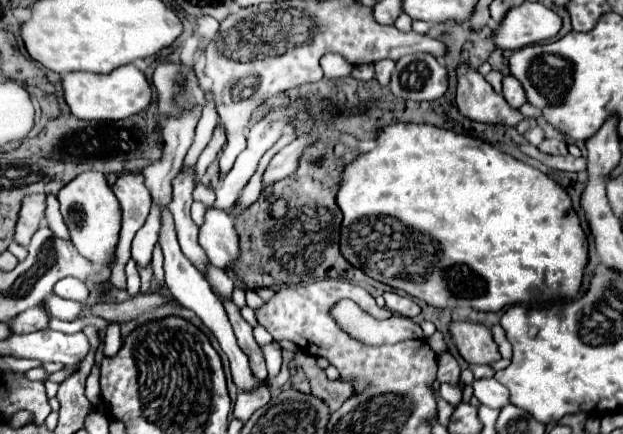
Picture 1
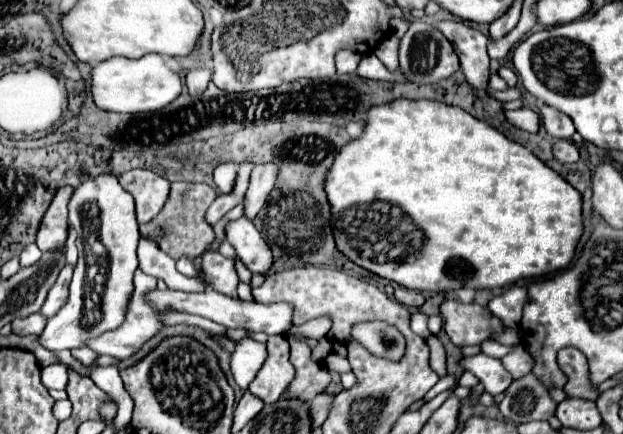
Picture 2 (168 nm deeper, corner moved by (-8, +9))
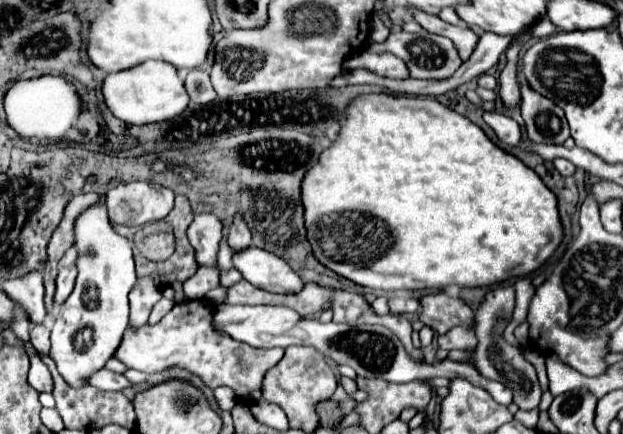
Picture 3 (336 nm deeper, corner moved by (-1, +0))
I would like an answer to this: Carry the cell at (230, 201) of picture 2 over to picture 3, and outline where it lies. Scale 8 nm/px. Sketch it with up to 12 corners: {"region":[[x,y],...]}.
{"region":[[201,213],[187,229],[199,265],[217,267],[223,225]]}

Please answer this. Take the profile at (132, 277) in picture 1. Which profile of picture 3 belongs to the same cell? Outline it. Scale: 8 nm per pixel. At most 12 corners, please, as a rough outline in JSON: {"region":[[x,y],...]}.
{"region":[[207,299],[127,329],[129,369],[187,369],[209,389],[261,399],[283,349],[255,349],[213,327]]}

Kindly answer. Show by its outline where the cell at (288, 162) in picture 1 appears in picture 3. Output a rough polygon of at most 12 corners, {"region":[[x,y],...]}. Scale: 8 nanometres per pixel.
{"region":[[235,217],[227,243],[233,253],[251,247],[251,231]]}

